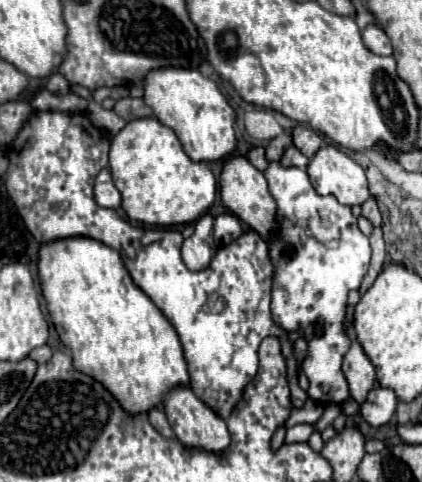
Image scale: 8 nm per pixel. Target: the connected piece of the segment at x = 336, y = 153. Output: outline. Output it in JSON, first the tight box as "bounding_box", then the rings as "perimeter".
{"bounding_box":[308,144,370,204],"perimeter":[[[332,144],[316,152],[308,164],[308,176],[318,194],[332,194],[342,204],[364,204],[370,198],[364,170]]]}

